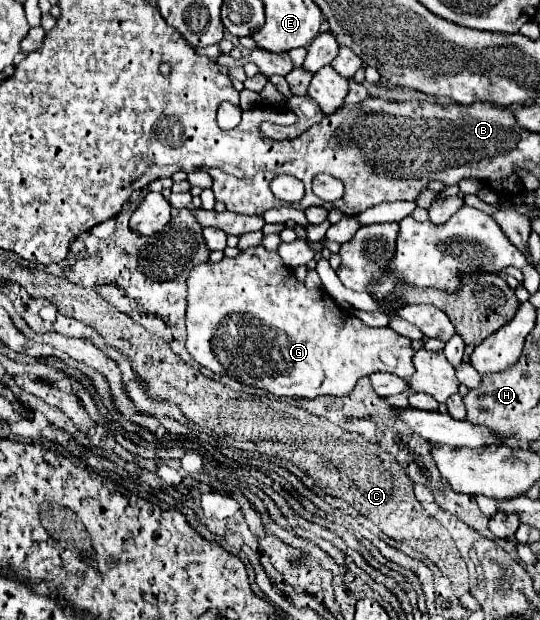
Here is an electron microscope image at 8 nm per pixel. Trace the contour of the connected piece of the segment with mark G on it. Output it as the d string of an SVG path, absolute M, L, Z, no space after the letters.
M264 246L248 248L236 258L222 258L216 264L204 262L192 268L188 276L186 328L186 348L200 366L212 370L214 374L236 378L242 384L264 388L274 396L346 396L354 390L360 378L374 372L392 372L404 378L414 374L414 348L408 338L396 334L388 326L370 328L354 314L334 304L334 300L324 290L308 290L282 262L280 254L270 252Z

